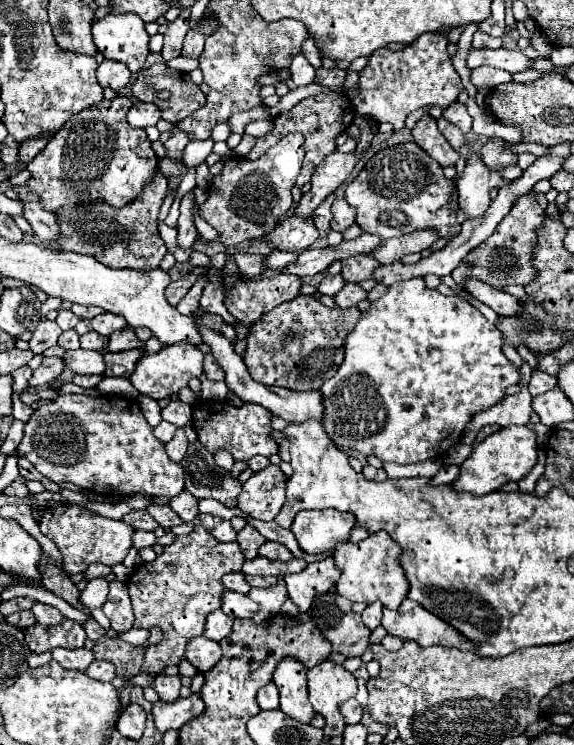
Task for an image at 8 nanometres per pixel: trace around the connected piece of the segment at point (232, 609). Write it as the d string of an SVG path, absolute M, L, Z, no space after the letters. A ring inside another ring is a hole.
M225 590L221 610L233 618L251 618L259 610L259 604L253 602L247 594Z

